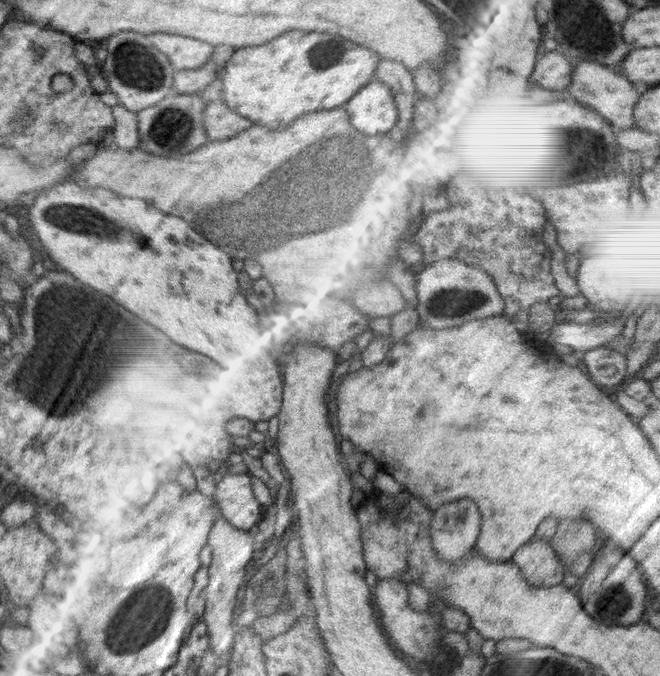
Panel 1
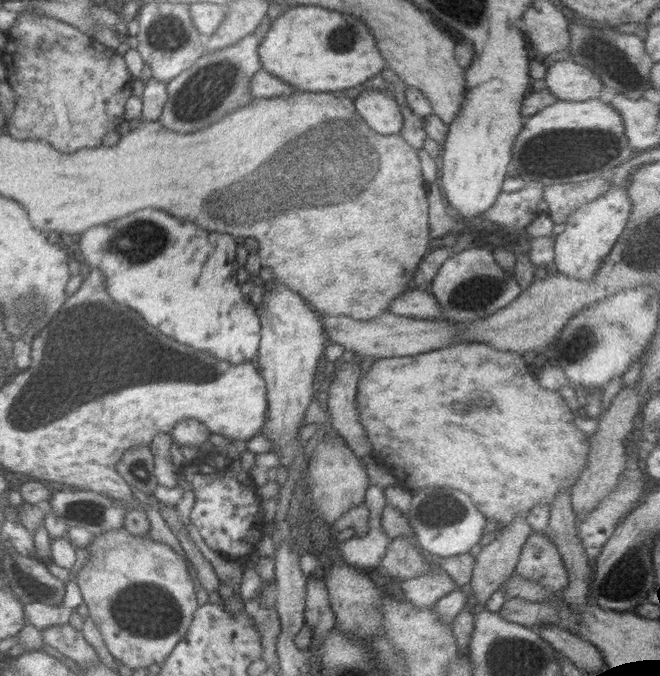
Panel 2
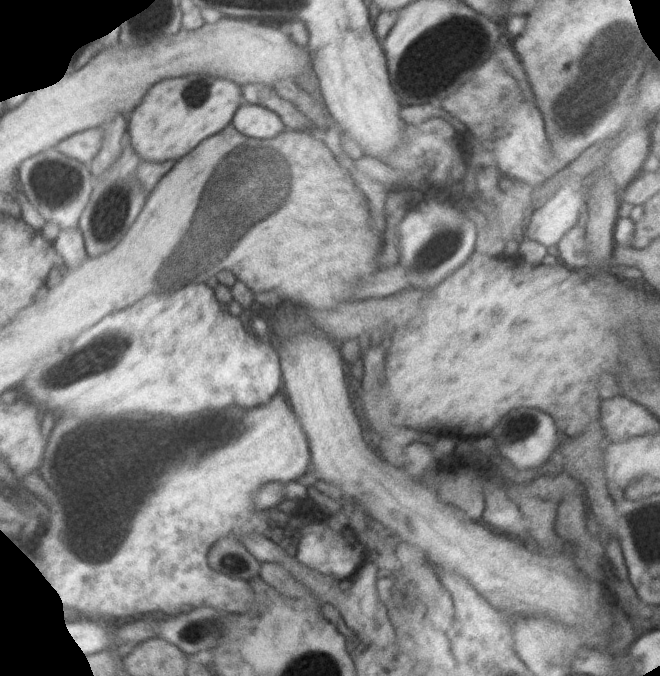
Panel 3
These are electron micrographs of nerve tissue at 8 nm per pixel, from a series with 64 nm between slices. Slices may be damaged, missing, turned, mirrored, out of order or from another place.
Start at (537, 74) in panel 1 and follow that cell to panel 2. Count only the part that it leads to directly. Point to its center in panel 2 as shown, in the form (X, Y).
(567, 81)

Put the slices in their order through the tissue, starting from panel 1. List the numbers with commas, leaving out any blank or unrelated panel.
1, 3, 2

